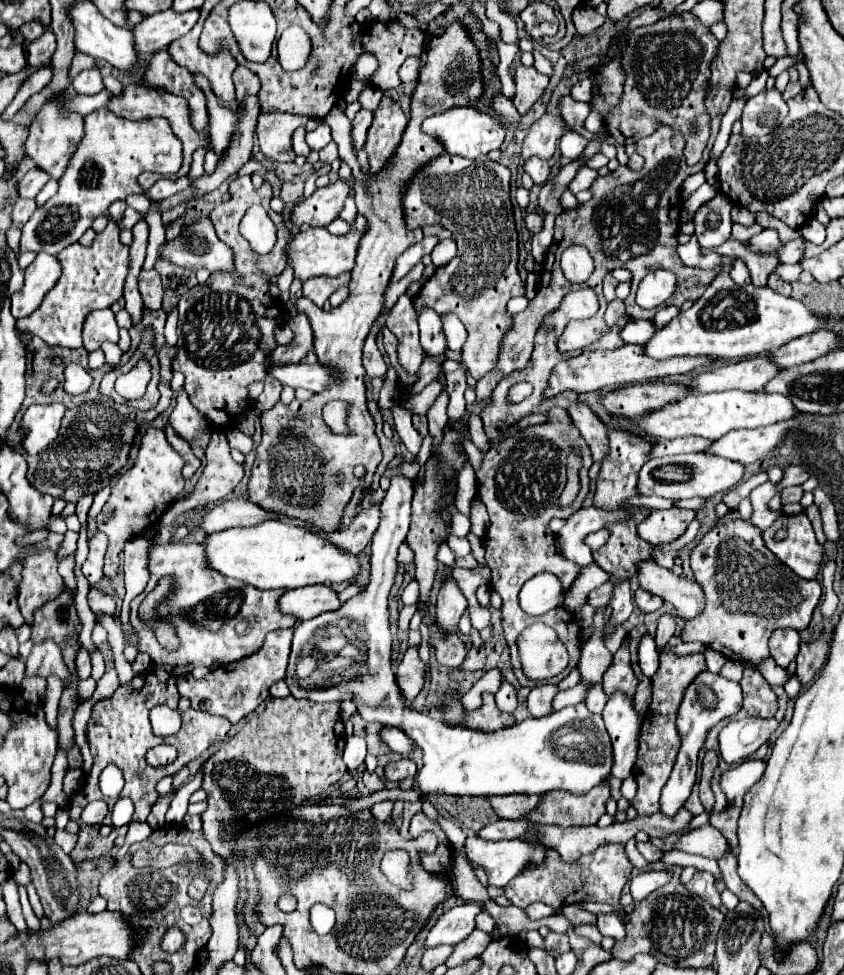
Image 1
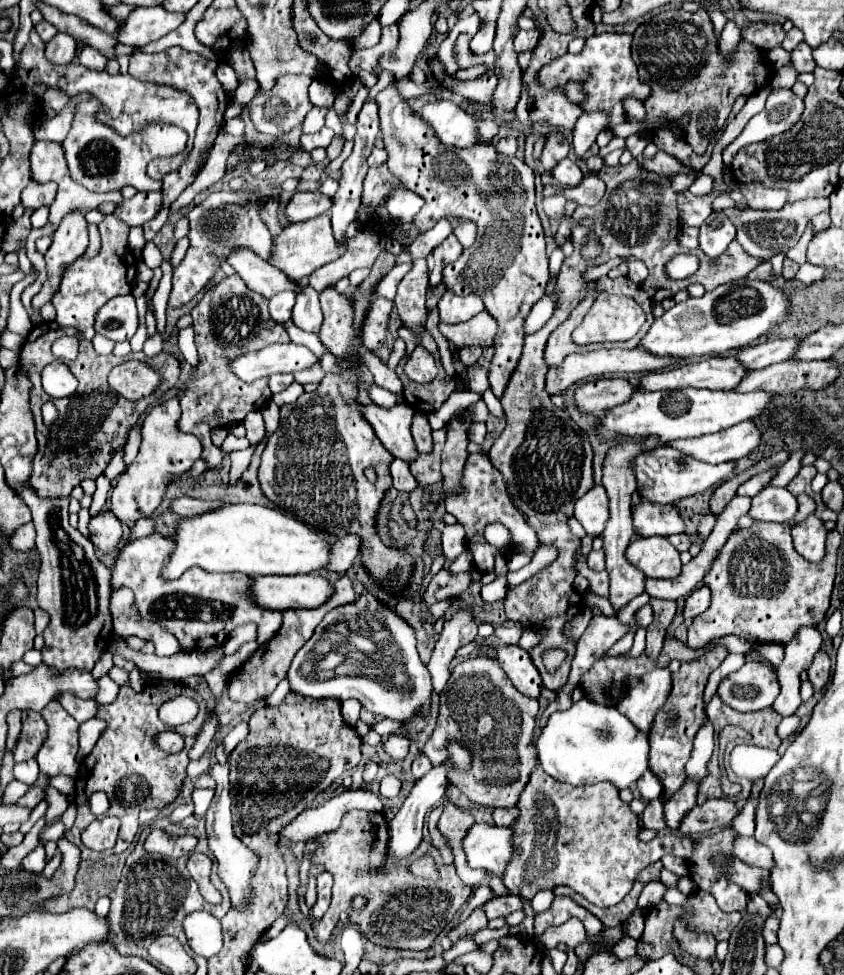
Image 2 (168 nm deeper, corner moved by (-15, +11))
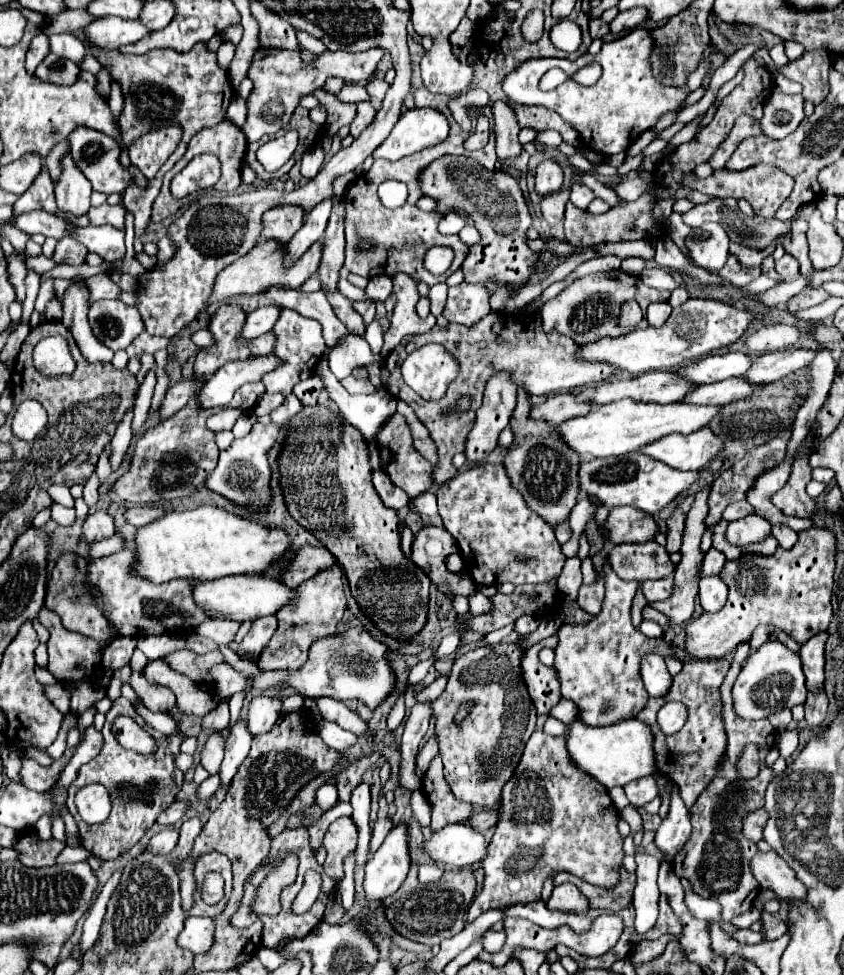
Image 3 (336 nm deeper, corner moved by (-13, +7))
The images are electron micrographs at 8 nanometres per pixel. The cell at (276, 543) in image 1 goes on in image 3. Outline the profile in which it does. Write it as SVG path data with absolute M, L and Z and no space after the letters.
M200 506L196 510L172 510L164 514L162 518L140 526L134 536L136 542L136 558L130 574L146 578L154 584L170 582L176 578L184 580L214 580L214 578L224 578L230 574L248 574L248 572L260 572L272 562L282 562L286 548L290 546L290 538L284 534L284 530L276 528L264 528L256 520L244 520L240 516L234 516L222 508L216 506Z

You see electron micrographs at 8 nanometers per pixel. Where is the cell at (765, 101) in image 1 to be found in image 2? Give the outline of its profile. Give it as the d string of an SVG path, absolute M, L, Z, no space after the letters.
M774 88L766 100L764 110L752 116L742 134L724 150L724 164L730 164L734 154L742 146L762 142L766 138L782 134L784 130L790 130L800 120L802 110L804 110L804 100L798 98L792 90Z

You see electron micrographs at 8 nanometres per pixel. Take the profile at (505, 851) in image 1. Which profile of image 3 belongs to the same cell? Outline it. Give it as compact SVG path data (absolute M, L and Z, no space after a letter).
M448 824L442 830L432 832L432 836L422 844L430 860L454 868L480 862L482 856L486 856L486 846L488 844L480 832L462 824Z

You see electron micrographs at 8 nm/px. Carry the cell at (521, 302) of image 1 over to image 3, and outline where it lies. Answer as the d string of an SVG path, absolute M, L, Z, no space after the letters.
M572 184L572 194L570 194L570 202L582 210L586 210L590 206L590 202L596 198L596 194L584 186L584 184Z

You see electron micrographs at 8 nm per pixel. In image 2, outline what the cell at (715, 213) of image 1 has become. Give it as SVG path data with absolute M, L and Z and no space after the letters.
M712 212L700 226L700 248L712 258L720 256L734 238L736 226L724 212Z

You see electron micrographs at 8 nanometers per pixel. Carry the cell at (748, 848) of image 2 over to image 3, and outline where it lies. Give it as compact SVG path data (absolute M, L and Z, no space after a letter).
M760 852L752 862L754 878L758 878L760 888L770 888L782 898L804 900L808 890L796 878L796 872L774 852Z

